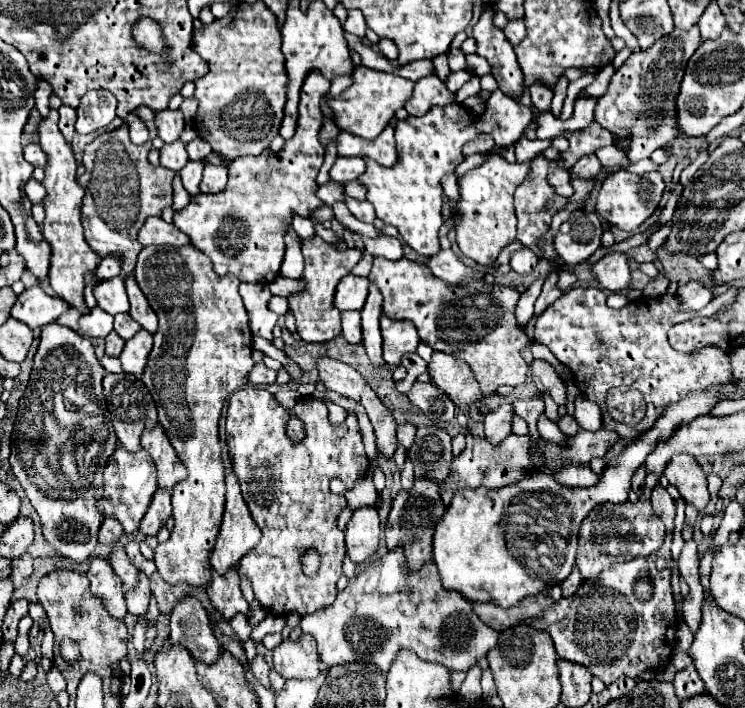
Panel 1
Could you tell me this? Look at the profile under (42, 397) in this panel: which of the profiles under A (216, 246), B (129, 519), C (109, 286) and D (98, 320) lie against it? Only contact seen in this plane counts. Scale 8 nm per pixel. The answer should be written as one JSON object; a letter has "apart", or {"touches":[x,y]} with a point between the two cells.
{"A":"apart","B":{"touches":[103,482]},"C":"apart","D":{"touches":[84,335]}}

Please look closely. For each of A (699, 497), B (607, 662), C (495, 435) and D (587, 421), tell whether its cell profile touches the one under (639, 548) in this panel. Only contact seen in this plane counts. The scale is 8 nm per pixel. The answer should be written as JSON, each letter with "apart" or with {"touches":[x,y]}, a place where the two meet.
{"A":"apart","B":{"touches":[619,563]},"C":"apart","D":"apart"}

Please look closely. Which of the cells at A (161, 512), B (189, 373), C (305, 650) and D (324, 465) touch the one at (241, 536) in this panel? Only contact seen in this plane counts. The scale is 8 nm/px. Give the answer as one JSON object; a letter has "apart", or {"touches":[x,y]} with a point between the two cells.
{"A":"apart","B":{"touches":[220,523]},"C":"apart","D":{"touches":[249,513]}}

